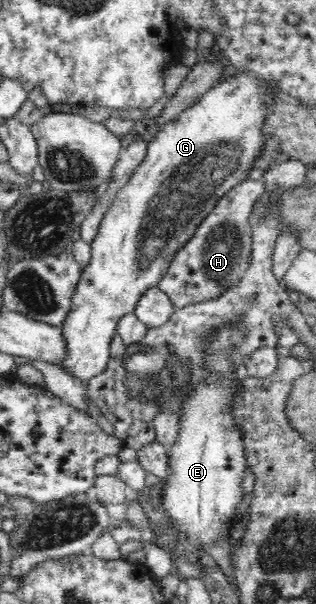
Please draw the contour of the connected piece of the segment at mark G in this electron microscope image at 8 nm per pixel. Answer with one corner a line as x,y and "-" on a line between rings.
238,71
238,74
214,85
198,102
183,110
175,119
162,124
156,136
149,139
146,158
133,172
130,180
118,189
112,206
100,222
98,236
91,244
92,260
83,269
72,311
61,327
69,345
64,368
74,377
88,382
104,373
112,354
112,340
119,335
120,322
128,314
135,313
144,293
159,286
176,254
188,244
196,234
196,228
218,206
220,199
235,186
248,180
256,160
266,150
267,120
279,100
276,95
279,89
278,84
256,77
250,71

